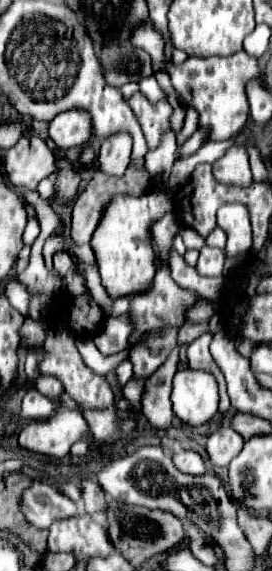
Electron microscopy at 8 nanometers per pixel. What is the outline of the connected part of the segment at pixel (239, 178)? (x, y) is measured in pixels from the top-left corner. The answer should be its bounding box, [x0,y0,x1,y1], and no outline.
[212,145,252,187]

